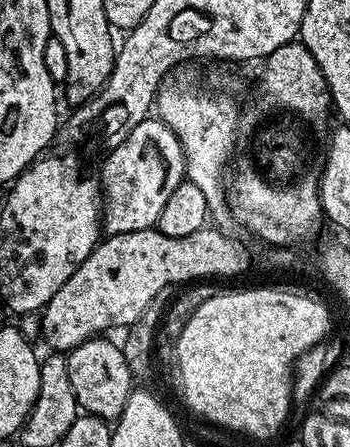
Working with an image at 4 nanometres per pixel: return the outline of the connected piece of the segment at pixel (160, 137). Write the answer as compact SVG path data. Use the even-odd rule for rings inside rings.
M148 116L121 144L110 147L103 171L97 177L101 187L101 226L108 235L141 232L158 227L159 217L173 193L185 180L187 161L181 140L158 117Z

